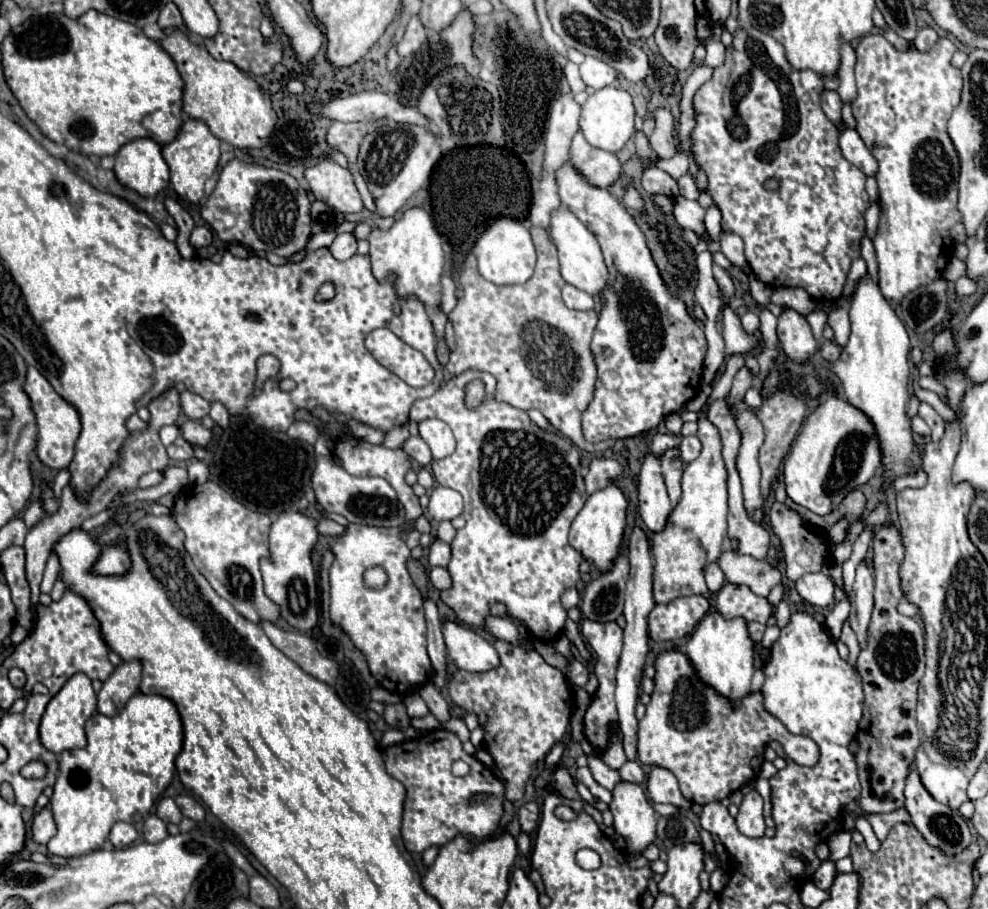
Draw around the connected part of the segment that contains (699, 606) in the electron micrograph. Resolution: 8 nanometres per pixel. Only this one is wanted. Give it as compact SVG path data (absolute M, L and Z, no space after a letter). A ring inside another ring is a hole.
M704 596L676 598L668 604L656 604L648 616L650 640L676 640L690 634L702 616L710 610Z

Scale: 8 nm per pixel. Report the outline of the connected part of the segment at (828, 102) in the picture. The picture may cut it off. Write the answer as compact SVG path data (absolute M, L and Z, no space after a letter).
M824 90L822 96L820 96L820 104L822 104L824 114L826 114L834 124L838 124L838 122L842 120L842 118L840 118L842 100L840 100L838 92L834 92L834 90Z

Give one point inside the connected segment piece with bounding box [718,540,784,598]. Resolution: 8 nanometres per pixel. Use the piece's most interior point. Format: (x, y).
(760, 576)

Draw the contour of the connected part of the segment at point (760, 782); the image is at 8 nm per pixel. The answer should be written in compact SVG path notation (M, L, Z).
M757 778L757 780L755 781L755 788L764 799L764 811L763 811L764 816L765 817L771 816L772 803L771 803L771 787L769 784L769 780Z

